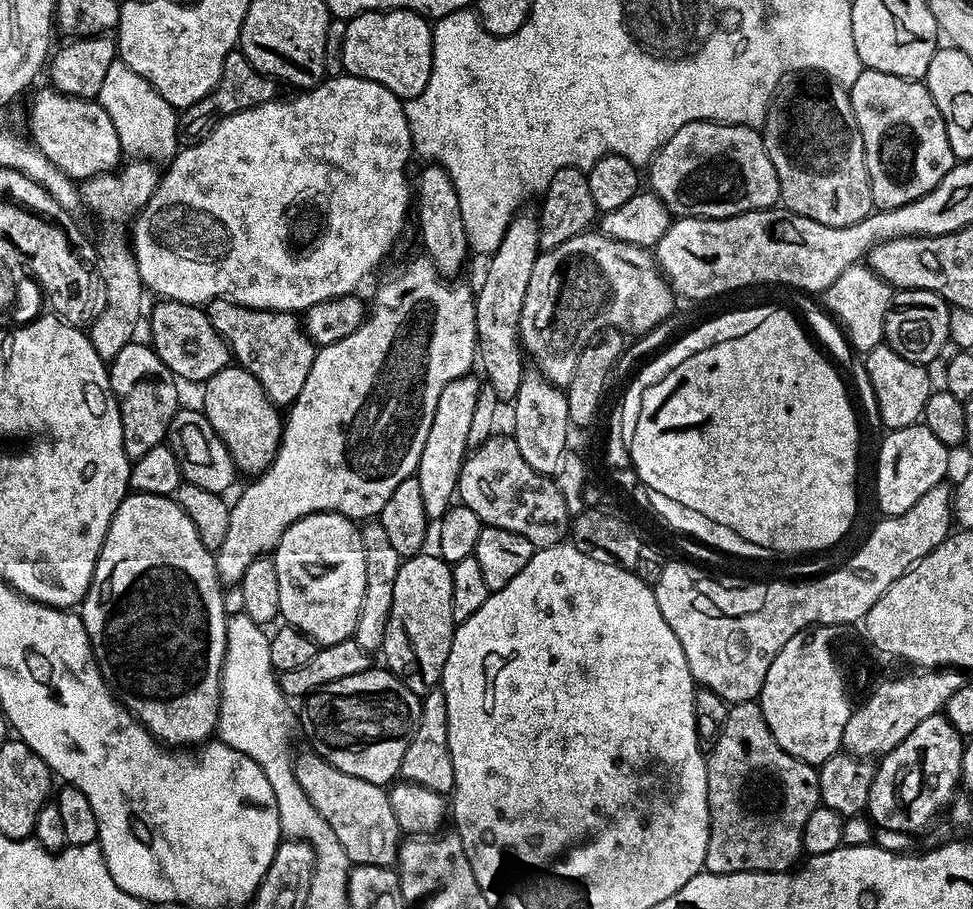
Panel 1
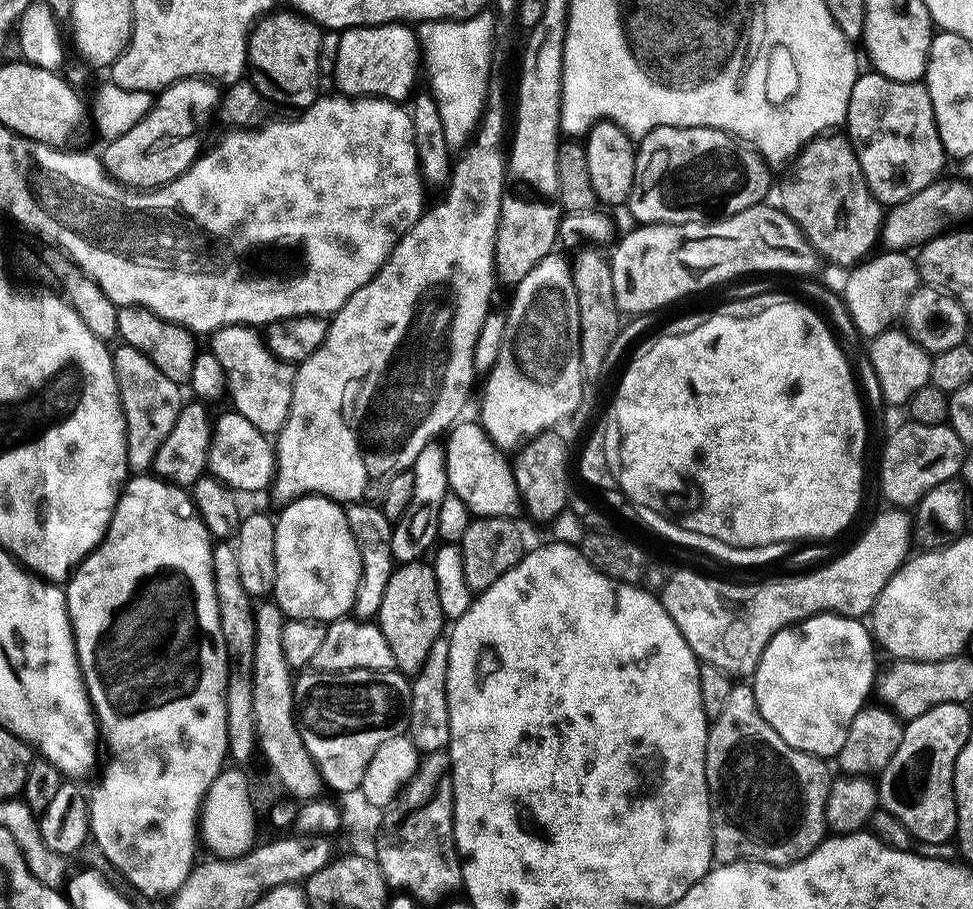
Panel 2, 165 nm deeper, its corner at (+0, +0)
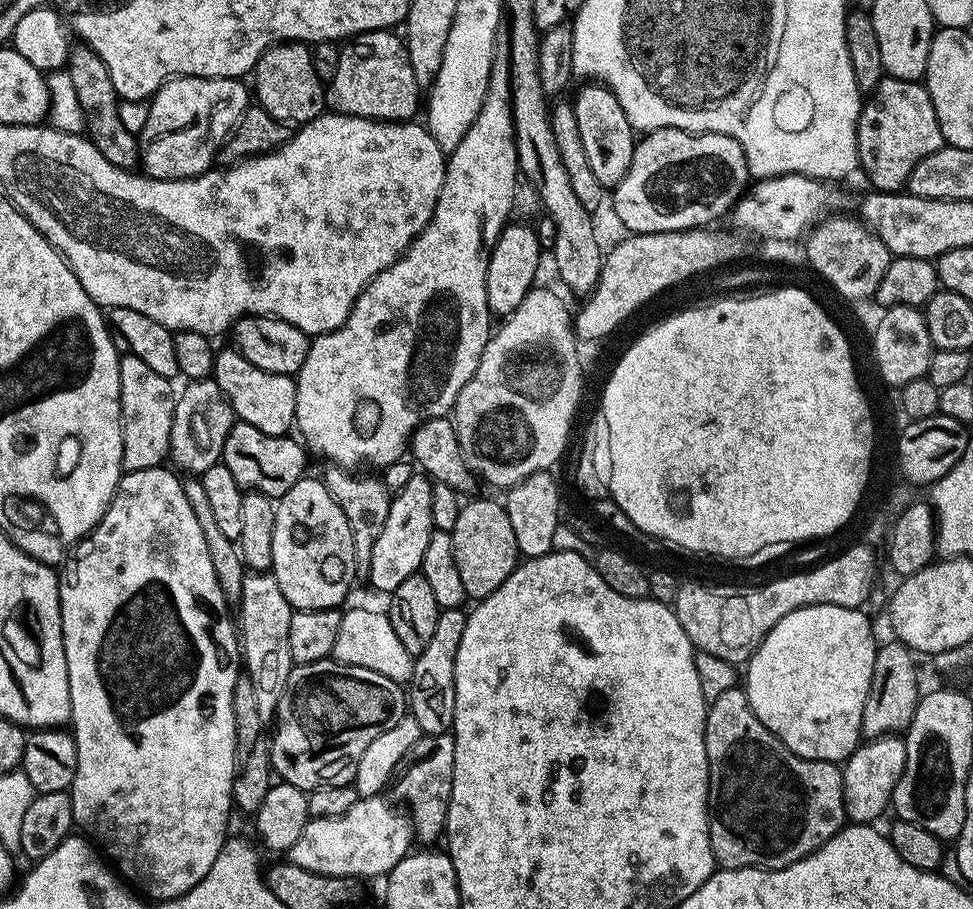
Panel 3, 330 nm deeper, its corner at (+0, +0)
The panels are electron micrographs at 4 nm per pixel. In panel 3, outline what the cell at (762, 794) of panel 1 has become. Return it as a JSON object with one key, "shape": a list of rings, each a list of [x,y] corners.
{"shape":[[[737,686],[708,704],[706,718],[708,759],[708,833],[721,869],[785,868],[809,856],[845,827],[844,774],[836,764],[802,758],[790,751],[754,714],[748,693]]]}

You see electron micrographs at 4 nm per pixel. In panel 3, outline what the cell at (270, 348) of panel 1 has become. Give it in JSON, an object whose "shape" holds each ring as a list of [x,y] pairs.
{"shape":[[[227,347],[216,352],[211,379],[218,382],[222,394],[230,402],[235,419],[262,430],[262,434],[289,435],[296,422],[295,379],[258,370],[258,366],[254,366],[254,362],[246,362],[244,355],[236,351],[235,347]]]}

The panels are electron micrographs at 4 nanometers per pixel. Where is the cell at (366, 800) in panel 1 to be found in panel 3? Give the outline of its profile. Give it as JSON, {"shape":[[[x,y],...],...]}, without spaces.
{"shape":[[[249,571],[242,582],[242,594],[238,603],[238,639],[242,649],[242,664],[246,669],[246,680],[250,685],[252,697],[258,702],[258,718],[268,722],[275,717],[278,698],[282,698],[282,690],[286,686],[286,678],[293,668],[290,658],[290,618],[294,609],[290,602],[286,602],[286,594],[282,594],[282,586],[278,586],[275,576],[271,571],[253,572]]]}

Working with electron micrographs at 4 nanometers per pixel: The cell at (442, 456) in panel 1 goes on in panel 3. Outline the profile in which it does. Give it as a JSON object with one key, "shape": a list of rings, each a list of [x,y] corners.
{"shape":[[[413,474],[410,482],[395,493],[390,506],[390,514],[386,514],[386,524],[374,542],[374,550],[370,554],[370,574],[367,583],[372,583],[378,591],[391,594],[406,582],[406,578],[417,575],[420,571],[422,554],[426,554],[426,542],[430,542],[433,534],[432,515],[430,514],[430,498],[433,481],[423,474]]]}

